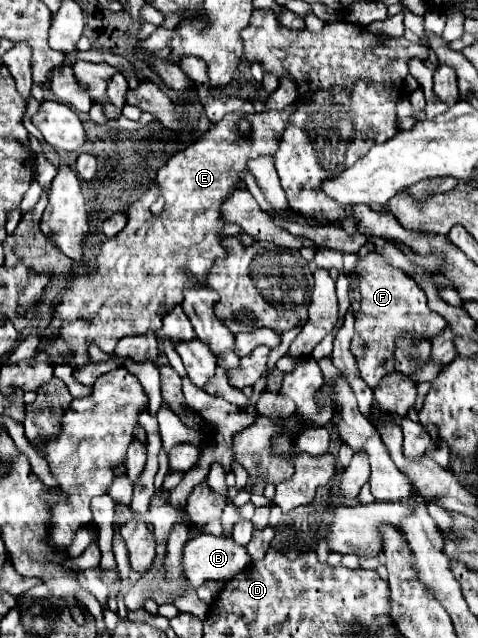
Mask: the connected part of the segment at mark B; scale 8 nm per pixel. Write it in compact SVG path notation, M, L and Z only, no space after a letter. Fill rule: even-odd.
M199 533L193 539L189 539L183 547L183 579L187 581L187 587L201 587L205 581L229 581L243 573L247 569L247 549L237 545L231 537L213 537L207 533Z

